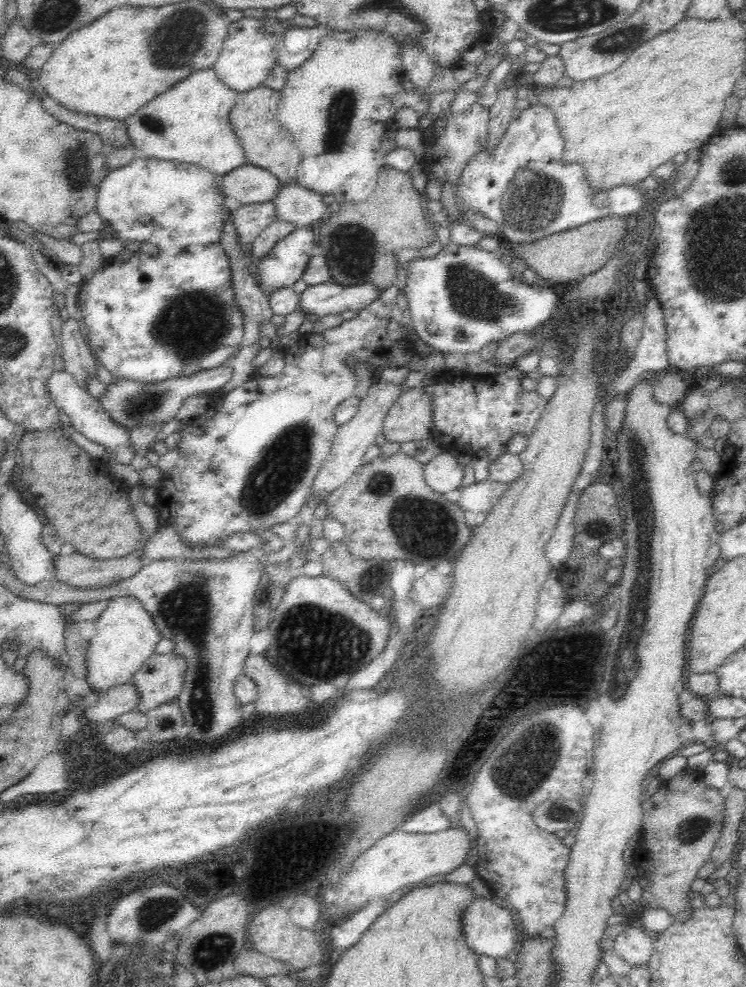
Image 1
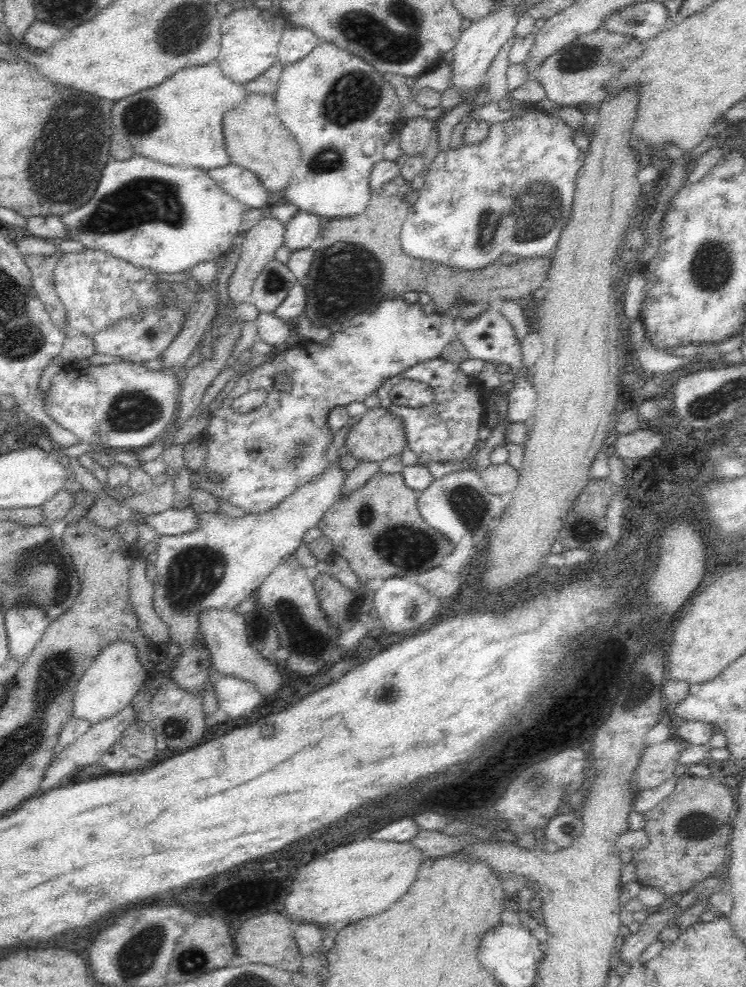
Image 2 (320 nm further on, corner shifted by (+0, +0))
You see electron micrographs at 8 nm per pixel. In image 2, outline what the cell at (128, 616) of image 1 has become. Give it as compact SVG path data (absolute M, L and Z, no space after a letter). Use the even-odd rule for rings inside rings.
M111 642L92 665L85 670L74 690L72 717L88 721L90 725L102 722L131 705L136 693L144 688L148 672L136 655L136 647L130 642Z

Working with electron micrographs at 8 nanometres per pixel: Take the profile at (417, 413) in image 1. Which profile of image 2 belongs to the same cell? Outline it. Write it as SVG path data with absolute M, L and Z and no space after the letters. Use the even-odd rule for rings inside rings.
M384 408L368 409L345 436L350 456L358 462L380 462L406 448L403 421Z

